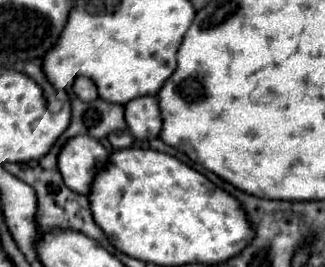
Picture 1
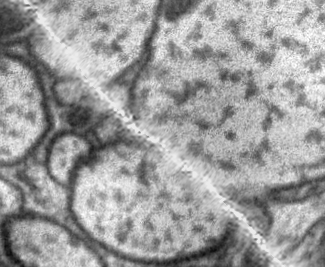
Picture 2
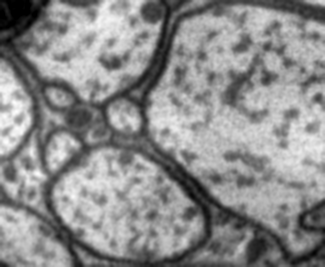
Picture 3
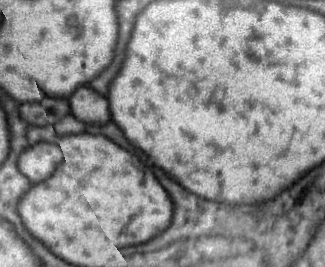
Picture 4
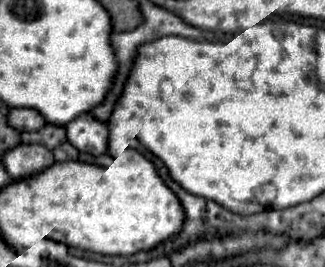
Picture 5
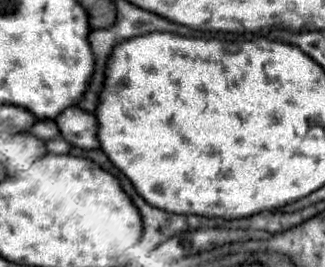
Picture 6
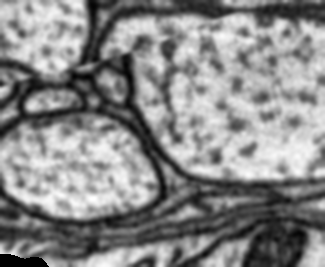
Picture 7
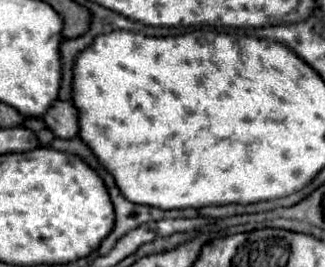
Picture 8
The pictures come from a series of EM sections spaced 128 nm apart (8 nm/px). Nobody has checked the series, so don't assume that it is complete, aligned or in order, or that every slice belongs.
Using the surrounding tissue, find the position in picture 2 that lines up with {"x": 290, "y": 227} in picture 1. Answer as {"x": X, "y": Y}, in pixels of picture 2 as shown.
{"x": 271, "y": 213}

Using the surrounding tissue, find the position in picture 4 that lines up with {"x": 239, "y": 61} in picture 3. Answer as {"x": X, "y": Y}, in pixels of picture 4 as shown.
{"x": 209, "y": 48}

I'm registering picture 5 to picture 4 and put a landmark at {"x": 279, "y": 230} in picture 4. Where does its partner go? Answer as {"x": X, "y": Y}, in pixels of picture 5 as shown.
{"x": 302, "y": 253}

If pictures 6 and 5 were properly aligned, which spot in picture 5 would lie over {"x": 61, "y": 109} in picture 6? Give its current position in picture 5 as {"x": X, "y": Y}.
{"x": 64, "y": 113}

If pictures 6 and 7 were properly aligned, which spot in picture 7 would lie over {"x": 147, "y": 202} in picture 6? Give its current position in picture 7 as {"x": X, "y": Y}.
{"x": 182, "y": 169}

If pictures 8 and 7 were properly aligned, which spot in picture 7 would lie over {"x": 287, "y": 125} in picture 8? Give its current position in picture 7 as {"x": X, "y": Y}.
{"x": 324, "y": 106}

